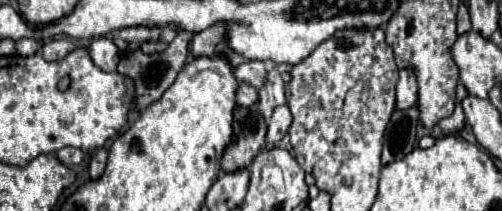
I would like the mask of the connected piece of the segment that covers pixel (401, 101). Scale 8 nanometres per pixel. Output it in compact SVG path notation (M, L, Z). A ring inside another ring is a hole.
M402 68L400 70L400 80L396 86L396 106L402 108L410 108L418 102L418 82L416 82L416 74L410 68Z

